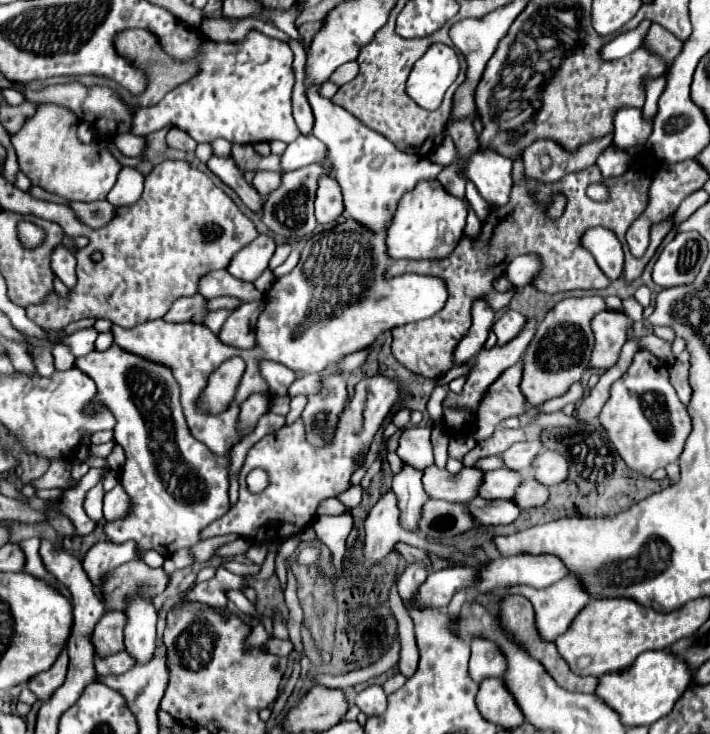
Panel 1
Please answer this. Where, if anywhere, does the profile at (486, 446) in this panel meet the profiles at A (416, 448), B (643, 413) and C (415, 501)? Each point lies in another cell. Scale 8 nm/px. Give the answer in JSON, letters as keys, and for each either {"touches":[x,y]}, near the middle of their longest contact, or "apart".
{"A":"apart","B":"apart","C":"apart"}

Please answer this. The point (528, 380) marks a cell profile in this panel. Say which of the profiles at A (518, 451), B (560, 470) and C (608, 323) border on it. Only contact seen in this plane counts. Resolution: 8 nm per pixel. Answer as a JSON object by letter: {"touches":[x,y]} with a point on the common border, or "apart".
{"A":"apart","B":"apart","C":{"touches":[591,326]}}

